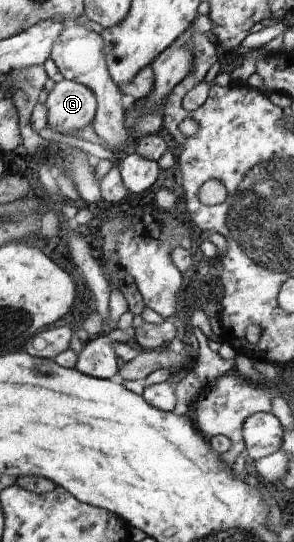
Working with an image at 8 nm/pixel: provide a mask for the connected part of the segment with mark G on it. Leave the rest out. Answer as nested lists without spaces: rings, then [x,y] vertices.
[[[74,80],[56,83],[45,105],[48,109],[47,125],[50,127],[84,129],[96,119],[96,94]]]

